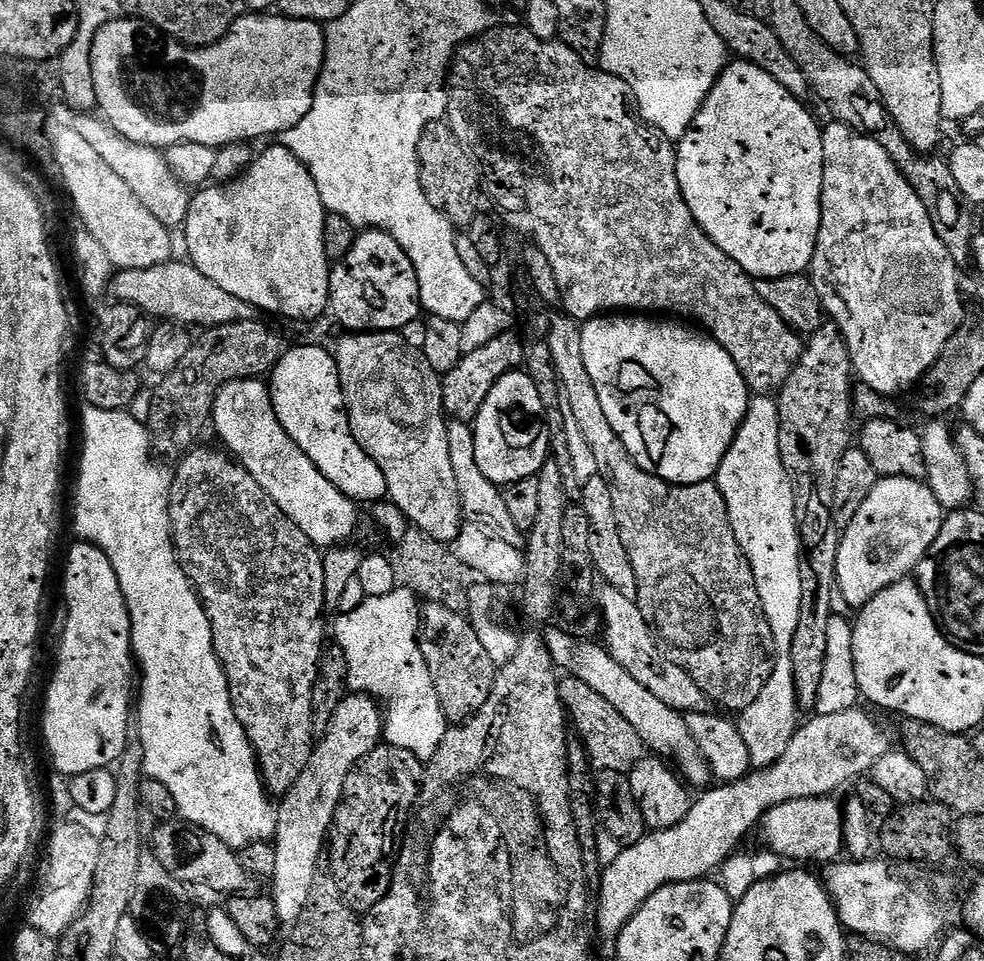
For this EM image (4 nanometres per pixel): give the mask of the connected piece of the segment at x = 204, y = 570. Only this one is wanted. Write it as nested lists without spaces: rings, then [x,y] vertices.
[[[197,446],[193,448],[186,456],[179,461],[180,469],[177,467],[174,472],[174,479],[172,481],[172,542],[176,549],[176,559],[179,560],[181,568],[184,573],[191,580],[193,588],[196,590],[196,595],[204,602],[204,608],[208,611],[208,617],[212,623],[212,634],[216,637],[216,655],[219,656],[221,663],[224,665],[224,672],[228,675],[228,684],[232,687],[232,699],[236,706],[236,712],[239,714],[240,721],[244,723],[244,729],[248,732],[248,739],[252,741],[252,745],[256,750],[256,756],[260,765],[260,771],[266,783],[266,788],[269,793],[287,794],[292,787],[302,778],[302,772],[306,770],[310,758],[312,757],[312,750],[318,743],[318,732],[316,736],[316,684],[321,679],[321,661],[324,658],[326,651],[326,641],[324,642],[324,610],[326,610],[325,600],[326,596],[326,574],[323,570],[324,557],[321,549],[317,548],[315,544],[310,542],[310,538],[306,538],[306,534],[302,534],[302,530],[294,523],[292,519],[281,510],[278,502],[274,502],[274,498],[270,498],[270,494],[260,485],[259,479],[249,469],[245,468],[243,463],[234,462],[233,457],[227,451],[221,450],[219,452],[216,448],[203,448]]]

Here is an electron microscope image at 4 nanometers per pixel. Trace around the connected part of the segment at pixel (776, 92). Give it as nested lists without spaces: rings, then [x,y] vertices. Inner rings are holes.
[[[733,59],[721,73],[711,94],[704,100],[699,114],[692,121],[684,139],[679,141],[676,154],[676,173],[684,191],[686,202],[692,211],[692,217],[704,227],[705,234],[727,254],[731,260],[738,262],[745,272],[753,278],[759,278],[763,272],[776,272],[779,276],[799,276],[809,271],[812,259],[818,256],[820,229],[824,218],[822,201],[824,199],[824,169],[828,156],[824,152],[825,129],[820,128],[812,112],[803,104],[801,97],[788,88],[780,80],[776,80],[764,68],[752,64],[748,60]]]

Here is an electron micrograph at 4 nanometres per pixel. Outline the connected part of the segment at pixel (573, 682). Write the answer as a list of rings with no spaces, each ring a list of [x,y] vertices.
[[[566,676],[561,679],[560,699],[575,729],[577,726],[585,738],[584,742],[588,750],[586,754],[591,763],[608,772],[623,773],[626,757],[632,757],[637,746],[640,746],[641,739],[636,728],[631,726],[630,722],[626,721],[624,716],[606,698],[576,677]]]

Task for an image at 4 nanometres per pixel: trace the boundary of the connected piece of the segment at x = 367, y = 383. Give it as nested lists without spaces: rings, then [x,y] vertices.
[[[354,332],[344,334],[344,337],[340,340],[340,345],[334,348],[334,355],[336,365],[340,370],[340,384],[344,387],[344,398],[348,405],[348,419],[352,422],[352,433],[356,436],[356,441],[364,447],[364,451],[376,461],[376,465],[384,472],[391,503],[396,504],[417,529],[432,535],[434,539],[440,540],[444,545],[451,545],[460,537],[460,529],[465,527],[466,524],[466,515],[461,504],[459,484],[456,481],[454,466],[451,465],[450,446],[448,445],[449,421],[446,419],[444,410],[444,386],[441,373],[436,372],[434,366],[430,366],[430,362],[424,357],[423,351],[410,346],[410,342],[400,332]]]

